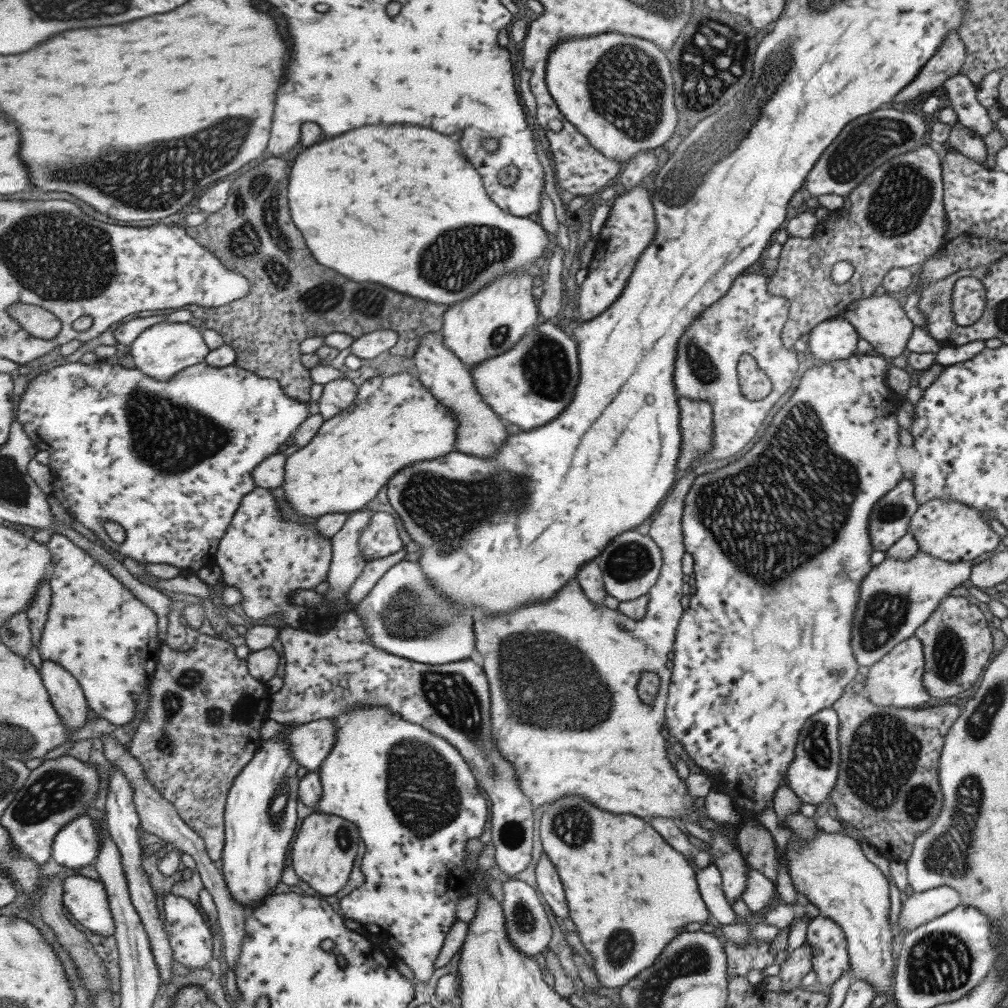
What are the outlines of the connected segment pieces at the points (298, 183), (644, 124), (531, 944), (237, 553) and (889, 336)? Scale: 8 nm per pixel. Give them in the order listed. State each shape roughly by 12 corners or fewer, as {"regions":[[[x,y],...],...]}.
{"regions":[[[367,126],[305,150],[321,264],[450,306],[549,246],[461,144]],[[564,38],[559,112],[625,163],[677,124],[671,66],[647,40]],[[508,879],[502,890],[508,937],[535,957],[552,935],[535,890]],[[271,490],[242,502],[216,555],[253,620],[301,629],[296,590],[328,580],[334,544],[283,518]],[[896,295],[860,297],[842,317],[894,358],[914,324]]]}

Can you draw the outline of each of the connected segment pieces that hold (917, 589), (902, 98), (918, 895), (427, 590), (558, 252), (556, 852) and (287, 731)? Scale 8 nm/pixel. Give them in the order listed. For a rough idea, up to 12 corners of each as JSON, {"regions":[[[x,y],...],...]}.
{"regions":[[[917,549],[859,583],[851,652],[870,667],[911,637],[971,561]],[[946,36],[915,74],[893,96],[893,104],[937,89],[958,74],[964,46]],[[955,889],[911,892],[897,930],[908,933],[960,904]],[[414,559],[356,611],[379,649],[423,664],[471,658],[473,610]],[[555,242],[537,299],[539,316],[561,310],[562,249]],[[583,798],[539,820],[601,987],[712,922],[694,868]],[[269,719],[262,740],[283,735],[294,759],[317,771],[334,750],[338,726],[321,719],[287,726]]]}

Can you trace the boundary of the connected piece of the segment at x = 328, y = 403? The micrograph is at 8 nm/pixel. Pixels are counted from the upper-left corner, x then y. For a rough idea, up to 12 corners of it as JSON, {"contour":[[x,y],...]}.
{"contour":[[347,378],[325,385],[318,403],[324,420],[358,400],[360,388]]}

